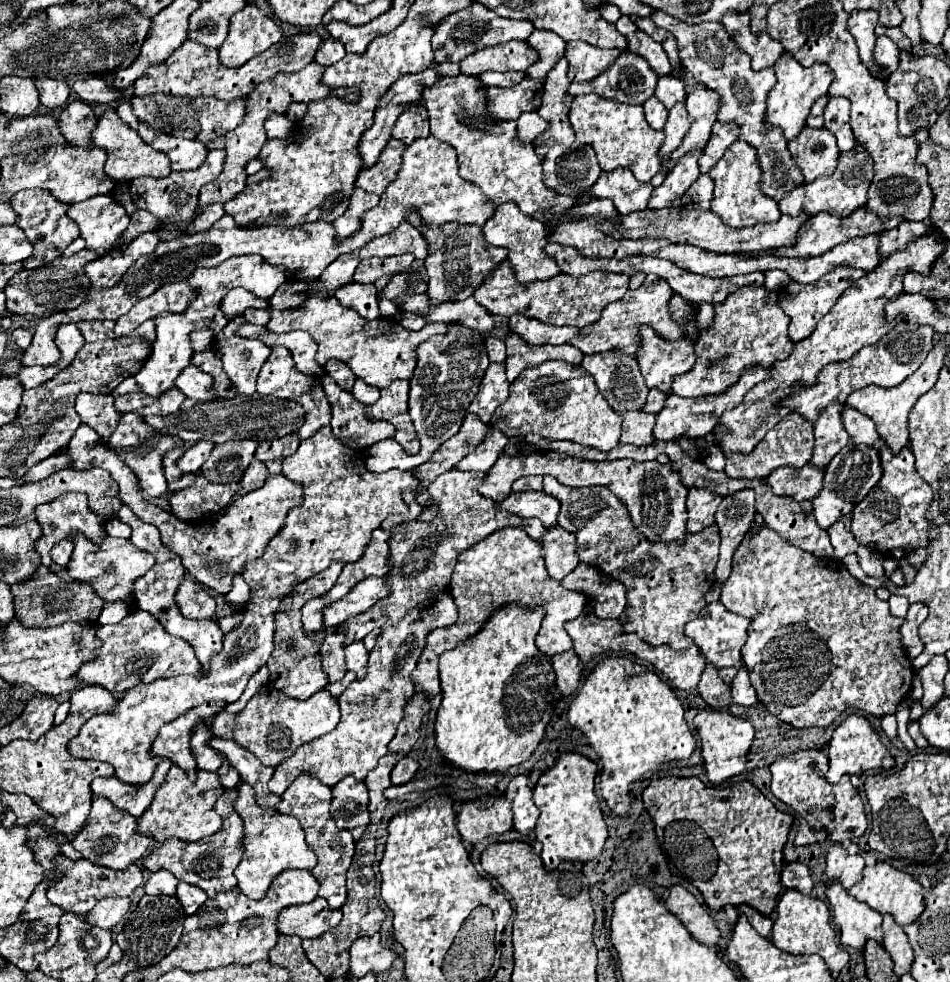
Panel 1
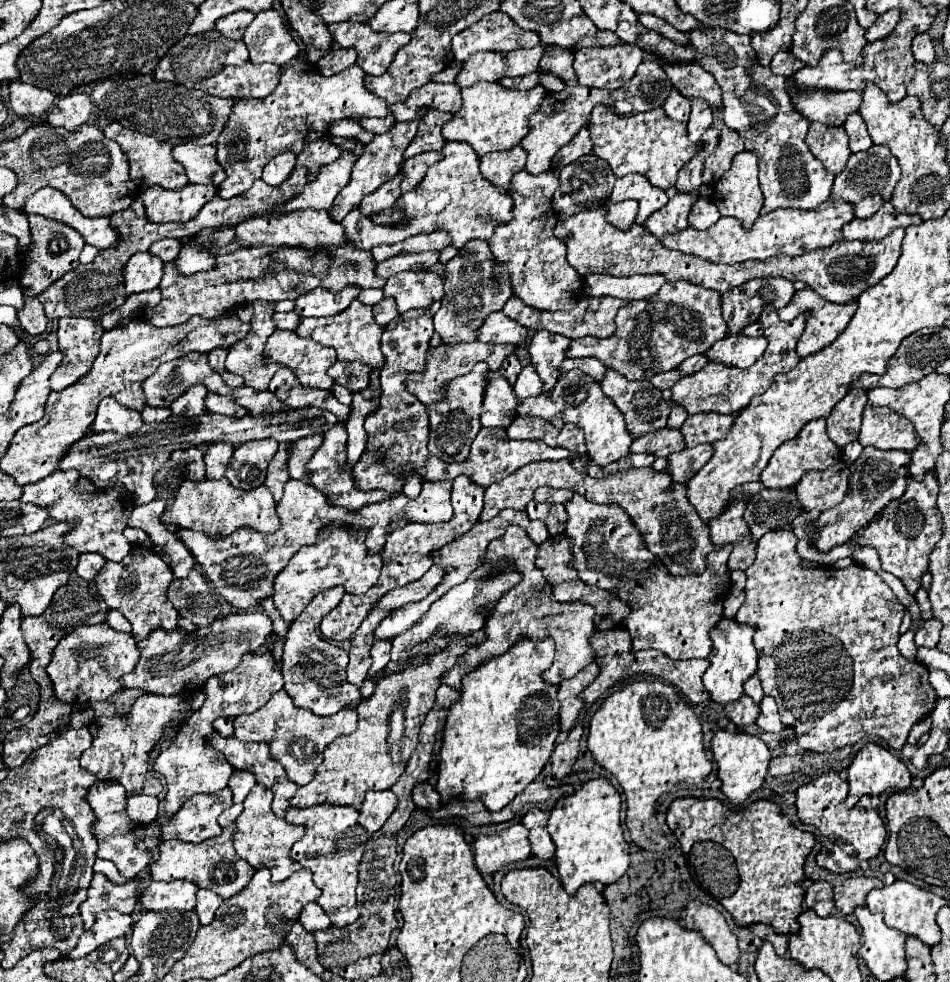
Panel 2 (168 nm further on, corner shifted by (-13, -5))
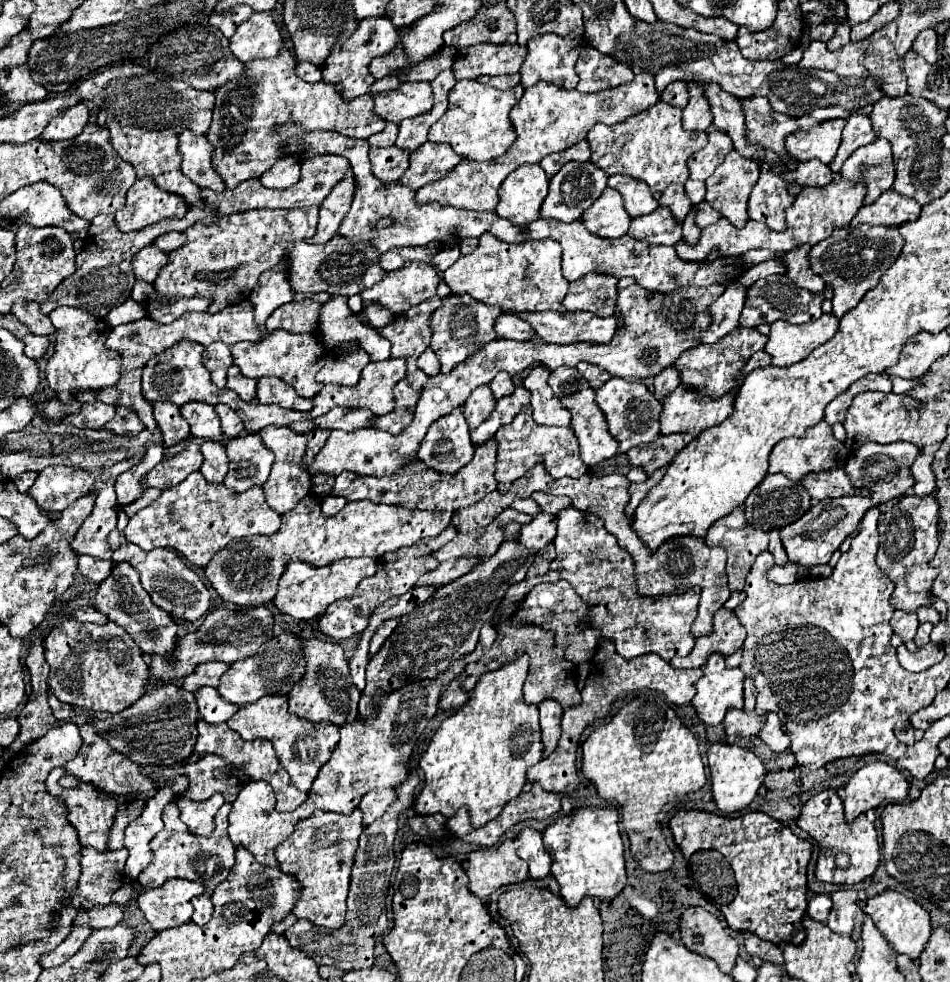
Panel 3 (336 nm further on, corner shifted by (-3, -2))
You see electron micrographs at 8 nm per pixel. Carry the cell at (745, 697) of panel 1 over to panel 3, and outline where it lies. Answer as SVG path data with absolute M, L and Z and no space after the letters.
M767 714L765 716L767 722L765 722L765 728L761 730L761 740L773 750L773 752L785 752L789 750L789 736L783 732L781 728L781 722L779 722L779 716L777 714Z

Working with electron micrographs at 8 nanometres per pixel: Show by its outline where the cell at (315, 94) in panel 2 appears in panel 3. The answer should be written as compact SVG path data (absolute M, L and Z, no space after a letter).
M283 46L281 54L269 60L251 60L243 76L215 90L213 122L207 132L213 146L213 168L223 176L227 188L243 180L259 178L277 160L283 142L291 136L303 136L309 130L335 130L349 138L369 138L385 128L385 120L373 116L373 98L369 94L345 104L333 86L325 82L309 84L295 76L295 58Z

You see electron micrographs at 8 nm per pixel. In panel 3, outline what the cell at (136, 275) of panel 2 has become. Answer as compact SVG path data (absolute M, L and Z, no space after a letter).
M147 246L133 258L133 270L135 270L135 276L139 280L155 282L159 270L163 266L167 266L167 262L169 262L169 254L167 252L159 250L157 246Z

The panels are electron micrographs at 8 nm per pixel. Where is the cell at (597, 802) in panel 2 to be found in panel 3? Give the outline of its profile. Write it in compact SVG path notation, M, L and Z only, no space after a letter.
M581 808L571 816L557 818L543 832L543 844L553 858L551 874L559 882L561 898L569 908L579 906L585 896L611 900L625 888L627 874L617 808Z

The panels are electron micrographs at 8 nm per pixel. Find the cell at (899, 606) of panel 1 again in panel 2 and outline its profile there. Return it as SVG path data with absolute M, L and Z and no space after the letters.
M913 623L913 625L911 625L911 629L909 629L907 633L903 633L903 635L901 635L901 639L899 639L899 643L897 643L897 647L899 647L901 655L903 655L903 657L907 657L907 659L915 659L917 647L915 647L913 635L915 635L915 631L917 631L917 629L919 629L919 625L917 625L917 623Z

